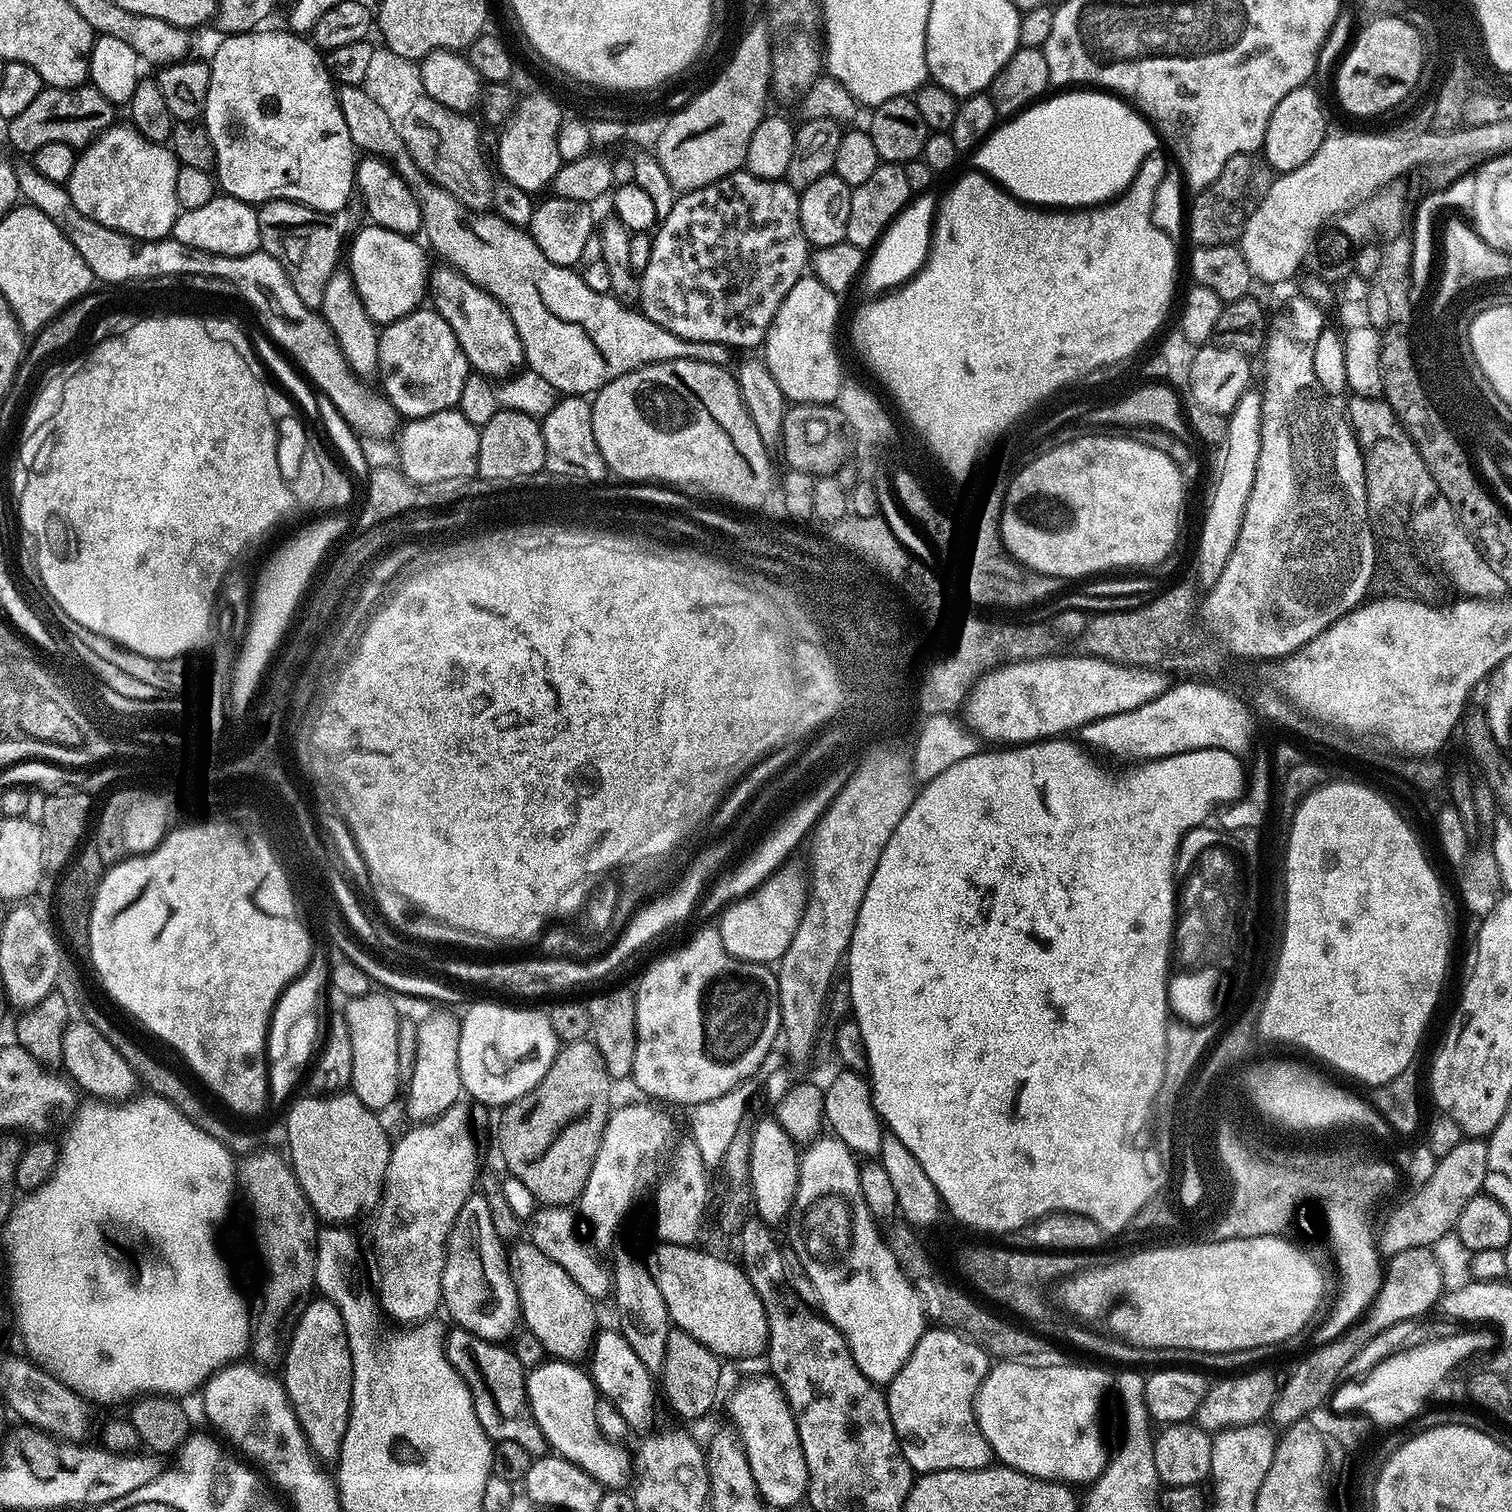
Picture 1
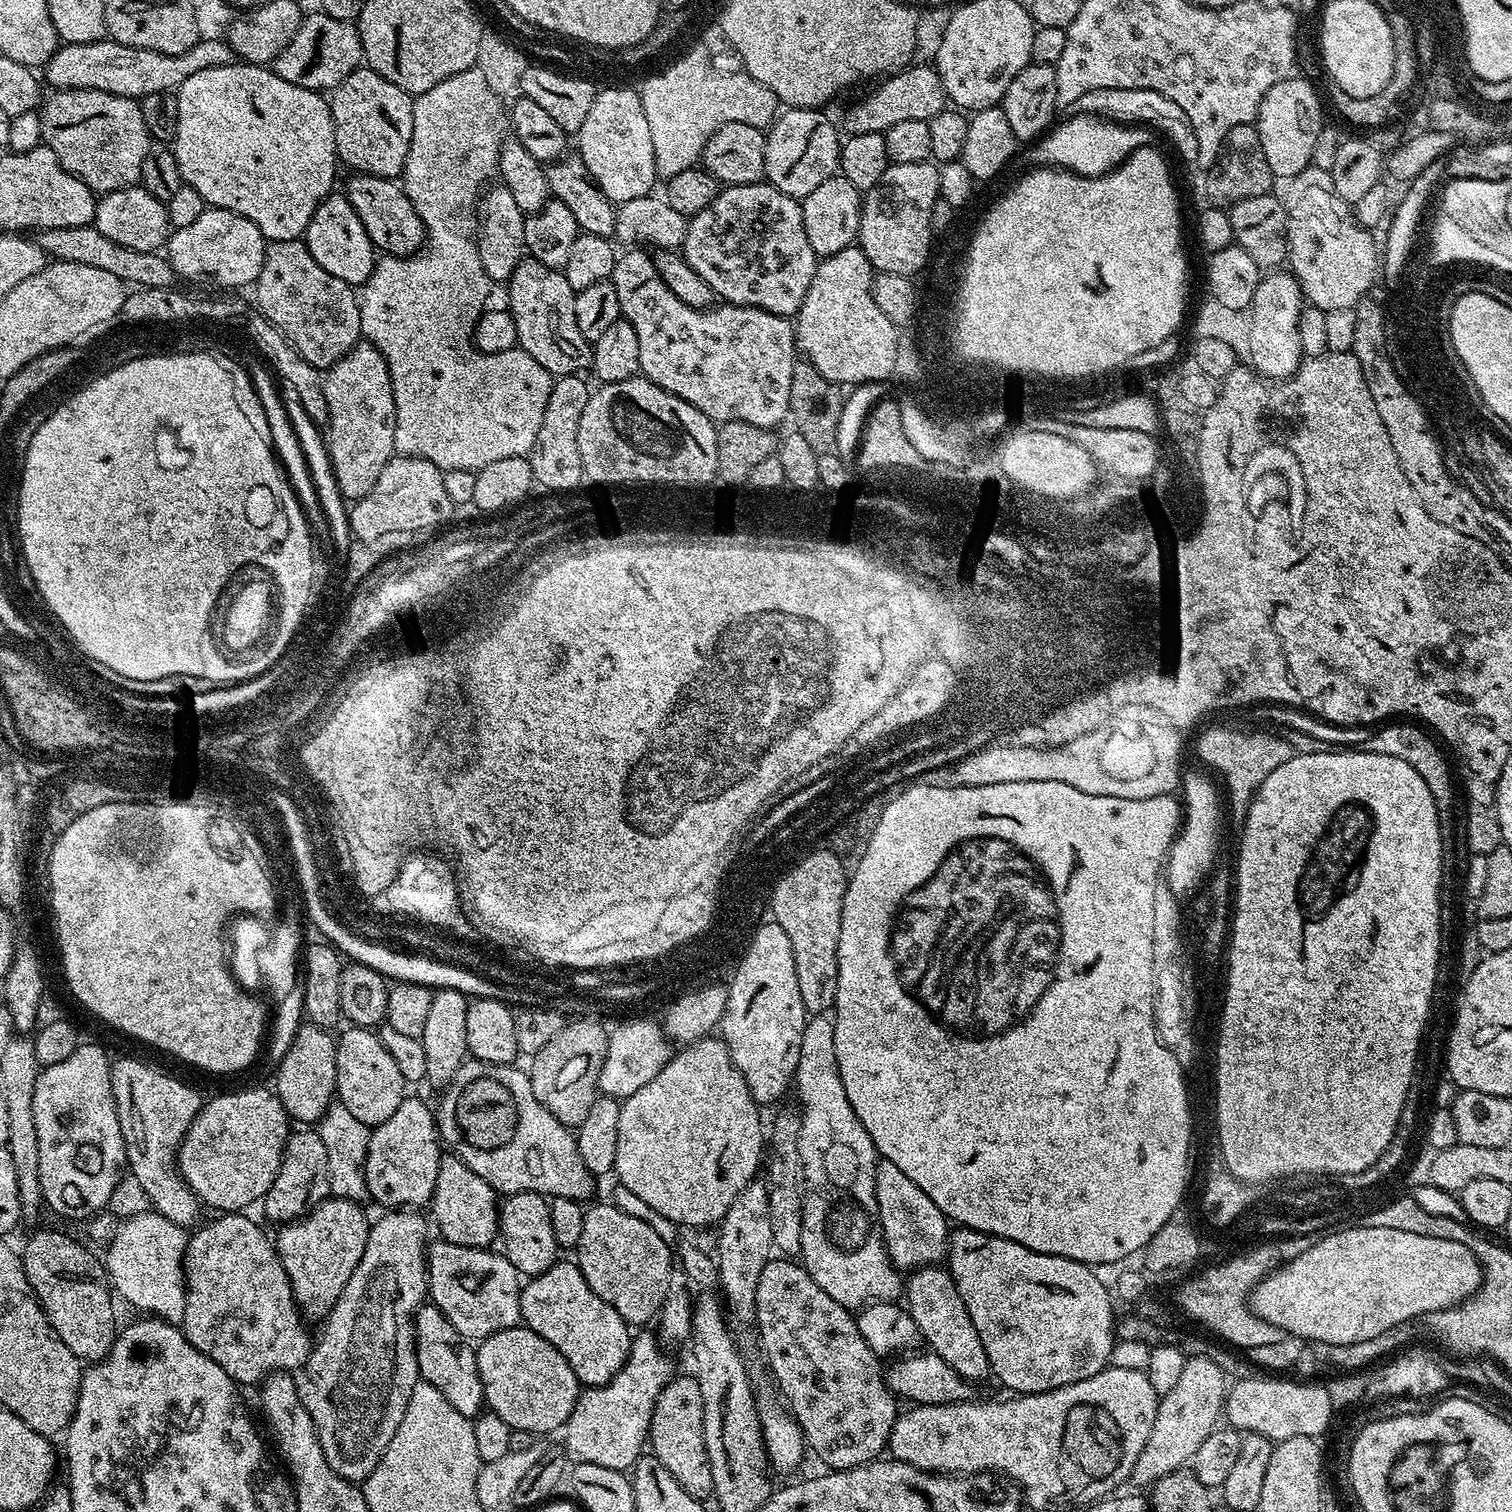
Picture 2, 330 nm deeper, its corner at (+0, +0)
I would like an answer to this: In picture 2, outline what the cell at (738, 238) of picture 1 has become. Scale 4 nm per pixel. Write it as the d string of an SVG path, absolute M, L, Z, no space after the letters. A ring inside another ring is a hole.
M730 184L687 221L682 245L684 261L716 291L717 297L742 308L761 308L775 316L795 317L816 273L818 257L806 238L804 209L795 196L782 194L774 185Z

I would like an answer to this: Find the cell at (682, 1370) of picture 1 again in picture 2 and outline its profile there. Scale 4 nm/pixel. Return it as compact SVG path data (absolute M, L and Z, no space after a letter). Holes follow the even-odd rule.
M676 1374L668 1381L668 1385L658 1394L648 1435L651 1455L656 1456L666 1470L670 1470L686 1494L697 1498L713 1495L710 1459L707 1457L706 1438L703 1436L702 1391L695 1375Z

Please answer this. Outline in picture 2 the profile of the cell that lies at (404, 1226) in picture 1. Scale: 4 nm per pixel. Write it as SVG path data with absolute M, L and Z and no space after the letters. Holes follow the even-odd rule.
M388 1210L383 1213L385 1216L380 1216L377 1220L371 1221L368 1229L368 1237L366 1238L366 1250L362 1250L362 1258L358 1258L358 1266L354 1266L354 1274L350 1274L350 1282L346 1282L346 1290L342 1290L342 1294L338 1298L338 1302L332 1307L326 1319L323 1321L322 1327L324 1329L320 1332L320 1341L317 1339L312 1345L312 1351L308 1353L308 1360L304 1363L303 1368L299 1369L298 1375L295 1377L296 1389L298 1390L298 1398L302 1402L302 1406L306 1406L306 1414L310 1416L314 1424L314 1430L318 1436L318 1442L322 1446L322 1454L326 1456L326 1462L330 1462L330 1470L334 1470L334 1474L338 1474L343 1480L351 1480L353 1482L363 1482L368 1479L368 1475L374 1471L380 1464L382 1454L386 1450L386 1446L390 1446L390 1438L394 1438L394 1434L398 1430L398 1426L402 1426L402 1418L406 1414L406 1406L410 1402L412 1397L412 1391L414 1386L420 1380L420 1371L418 1370L418 1358L416 1357L416 1325L414 1323L414 1317L416 1311L425 1303L428 1296L428 1245L430 1243L430 1237L428 1237L428 1228L430 1232L430 1224L427 1219L423 1220L419 1215L421 1214L416 1210Z

